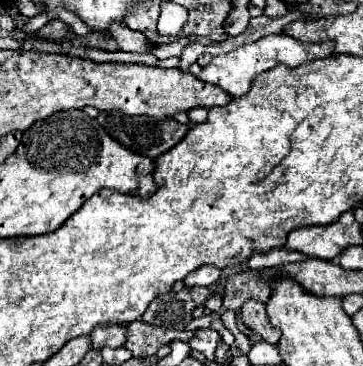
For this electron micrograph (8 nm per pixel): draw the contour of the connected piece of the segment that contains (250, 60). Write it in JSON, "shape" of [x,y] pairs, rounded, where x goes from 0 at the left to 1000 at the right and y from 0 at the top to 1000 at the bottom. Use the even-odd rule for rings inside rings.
{"shape":[[[769,90],[769,96],[736,96],[691,123],[669,123],[636,145],[620,145],[620,150],[603,150],[603,156],[587,156],[581,178],[570,178],[548,216],[554,221],[570,221],[581,232],[598,232],[609,238],[614,249],[625,249],[636,265],[664,265],[686,249],[691,227],[702,221],[708,205],[719,205],[725,194],[780,172],[791,183],[818,183],[829,172],[846,172],[846,167],[862,167],[862,161],[890,161],[901,150],[917,145],[917,112],[895,112],[895,117],[829,117],[785,90]]]}

